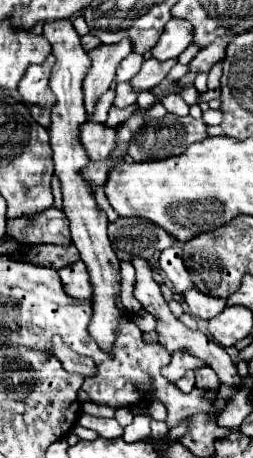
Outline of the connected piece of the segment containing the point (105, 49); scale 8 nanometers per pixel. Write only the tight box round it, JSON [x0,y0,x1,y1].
[83,40,133,112]

